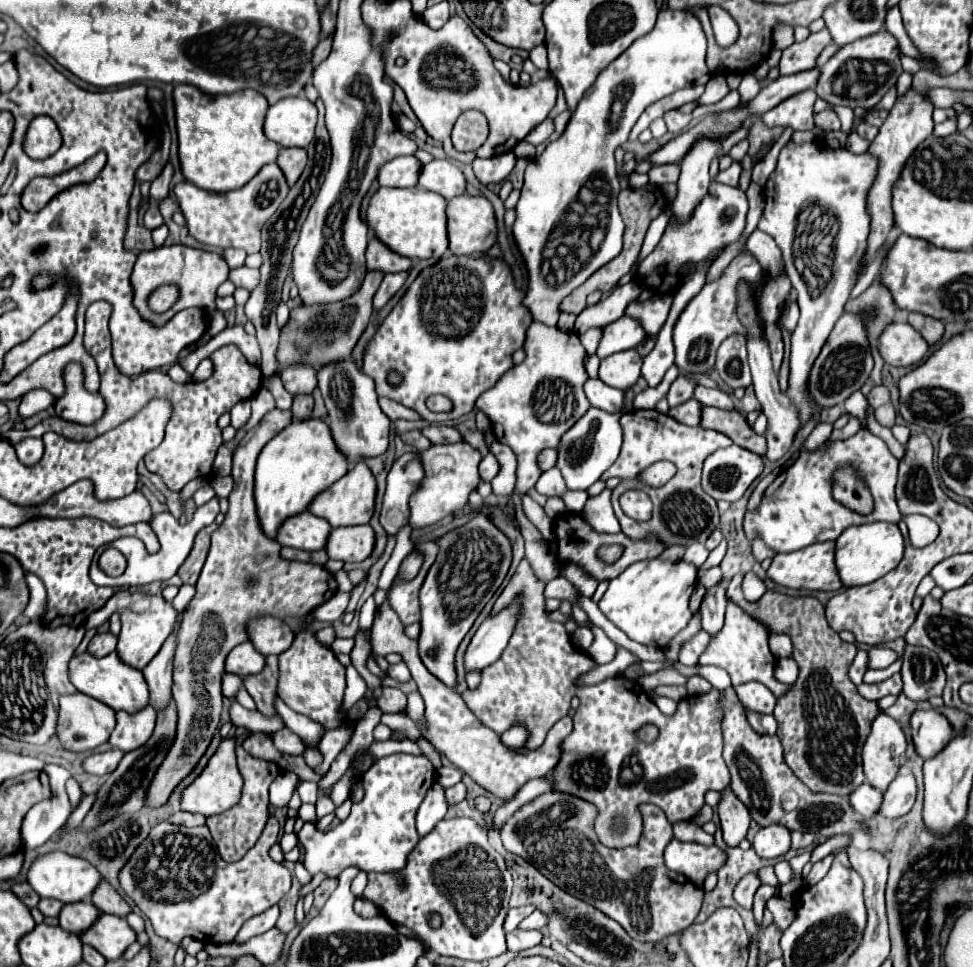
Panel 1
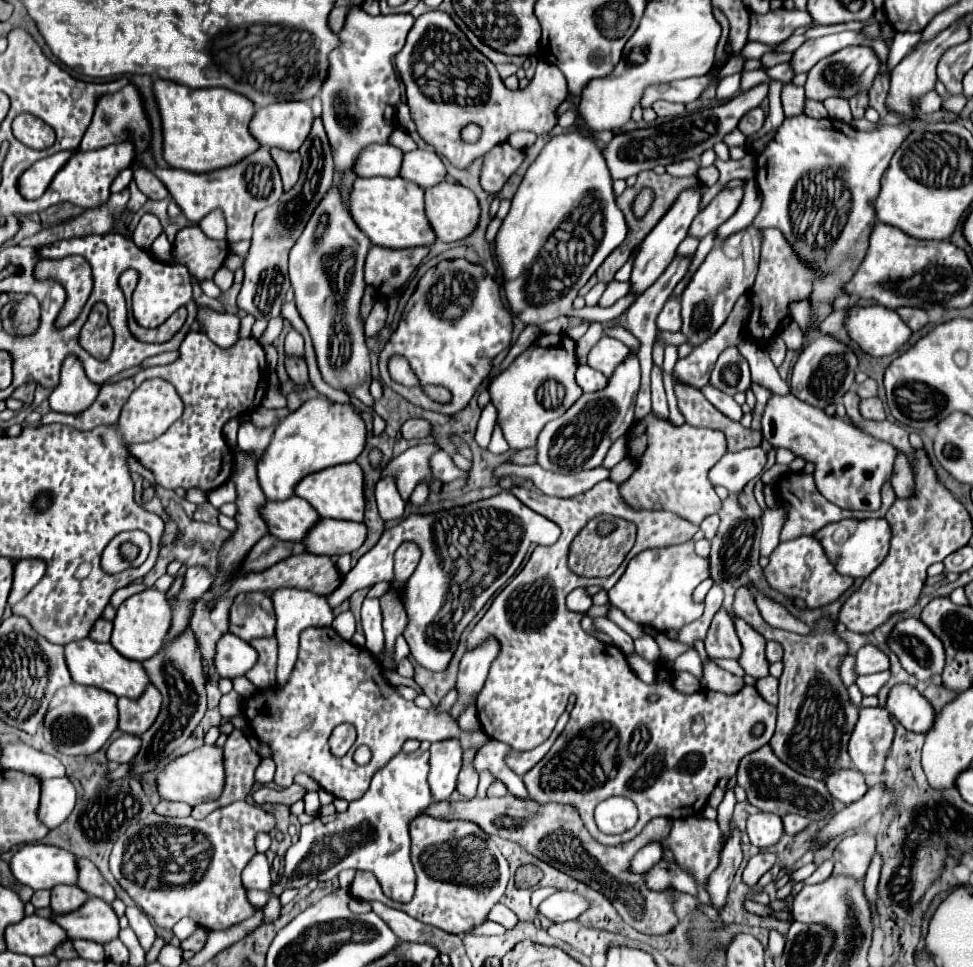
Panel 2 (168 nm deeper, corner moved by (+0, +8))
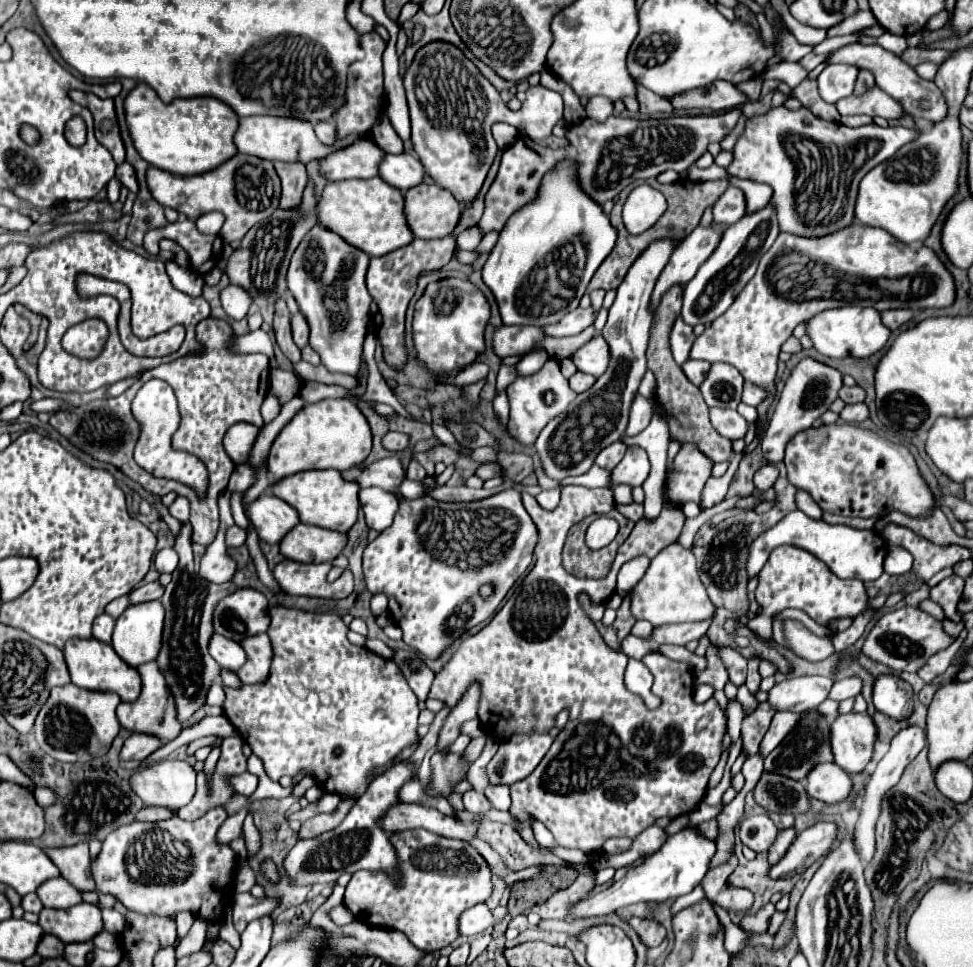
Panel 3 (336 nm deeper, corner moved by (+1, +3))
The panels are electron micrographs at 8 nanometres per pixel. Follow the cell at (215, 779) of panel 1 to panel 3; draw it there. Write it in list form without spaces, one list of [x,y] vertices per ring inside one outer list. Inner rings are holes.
[[[160,760],[130,776],[130,786],[144,806],[182,808],[196,792],[196,772],[186,760]]]

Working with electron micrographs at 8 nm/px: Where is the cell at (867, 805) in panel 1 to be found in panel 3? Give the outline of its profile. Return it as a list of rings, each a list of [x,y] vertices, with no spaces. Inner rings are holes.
[[[834,762],[818,764],[810,770],[810,776],[806,776],[806,792],[826,804],[842,802],[848,796],[850,788],[850,776]]]

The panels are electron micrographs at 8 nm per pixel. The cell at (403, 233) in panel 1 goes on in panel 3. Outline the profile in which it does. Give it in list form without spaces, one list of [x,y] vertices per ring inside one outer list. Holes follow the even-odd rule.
[[[380,178],[328,182],[316,206],[318,224],[342,236],[350,246],[368,256],[382,256],[412,242],[412,230],[404,218],[404,194]]]

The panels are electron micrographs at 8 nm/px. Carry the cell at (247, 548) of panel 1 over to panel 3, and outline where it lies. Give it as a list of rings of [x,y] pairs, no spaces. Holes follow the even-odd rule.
[[[282,560],[274,566],[274,580],[280,590],[292,596],[314,596],[314,598],[348,598],[354,590],[354,578],[350,570],[336,582],[328,582],[326,574],[332,566],[324,564],[298,564],[292,560]]]

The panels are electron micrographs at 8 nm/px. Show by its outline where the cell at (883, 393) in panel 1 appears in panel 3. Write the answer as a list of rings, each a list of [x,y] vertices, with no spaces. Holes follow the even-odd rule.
[[[842,386],[840,392],[838,392],[838,398],[842,398],[846,404],[856,404],[856,402],[864,402],[866,394],[860,386],[854,386],[854,388],[848,388],[848,386]]]

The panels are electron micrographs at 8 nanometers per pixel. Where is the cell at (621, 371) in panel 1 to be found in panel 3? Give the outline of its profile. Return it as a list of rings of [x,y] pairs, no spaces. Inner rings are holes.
[[[596,334],[592,340],[588,340],[584,346],[580,346],[570,360],[576,364],[578,370],[590,374],[590,376],[602,376],[608,368],[608,360],[610,360],[610,352],[608,352],[608,344],[606,340]]]

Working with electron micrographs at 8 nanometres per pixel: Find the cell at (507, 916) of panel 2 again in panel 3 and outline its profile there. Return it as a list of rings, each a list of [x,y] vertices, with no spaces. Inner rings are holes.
[[[476,904],[474,908],[468,908],[458,918],[458,932],[460,934],[478,934],[488,930],[494,924],[494,916],[486,904]]]

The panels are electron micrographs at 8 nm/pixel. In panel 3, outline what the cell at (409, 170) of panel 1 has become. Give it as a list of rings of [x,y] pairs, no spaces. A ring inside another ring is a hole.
[[[366,138],[320,158],[318,172],[332,182],[350,178],[374,178],[378,176],[378,164],[382,156],[384,150],[380,150],[372,140]]]

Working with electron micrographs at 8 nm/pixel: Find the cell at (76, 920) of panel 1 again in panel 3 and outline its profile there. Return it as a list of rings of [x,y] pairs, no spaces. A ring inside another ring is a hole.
[[[58,876],[54,880],[46,880],[46,884],[42,884],[42,888],[38,888],[36,894],[42,900],[44,908],[66,910],[66,908],[82,902],[80,892],[74,890],[72,884],[68,884],[62,876]]]

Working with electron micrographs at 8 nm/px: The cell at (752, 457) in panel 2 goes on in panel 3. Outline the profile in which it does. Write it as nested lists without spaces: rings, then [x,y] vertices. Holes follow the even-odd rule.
[[[764,464],[764,466],[754,474],[754,486],[756,486],[756,490],[766,492],[766,490],[770,490],[770,488],[774,486],[776,478],[778,478],[778,468],[776,468],[774,464]]]

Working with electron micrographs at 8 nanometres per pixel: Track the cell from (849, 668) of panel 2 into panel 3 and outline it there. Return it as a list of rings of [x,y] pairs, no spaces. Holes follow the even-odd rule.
[[[802,676],[802,678],[788,678],[776,684],[768,692],[768,702],[776,710],[788,712],[804,712],[808,708],[816,708],[820,702],[828,698],[832,688],[832,680],[824,676]]]

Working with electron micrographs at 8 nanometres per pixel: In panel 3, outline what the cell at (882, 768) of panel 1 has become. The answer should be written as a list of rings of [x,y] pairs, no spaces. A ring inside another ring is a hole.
[[[844,714],[830,726],[830,746],[834,762],[848,774],[862,772],[872,760],[876,726],[868,714]]]

